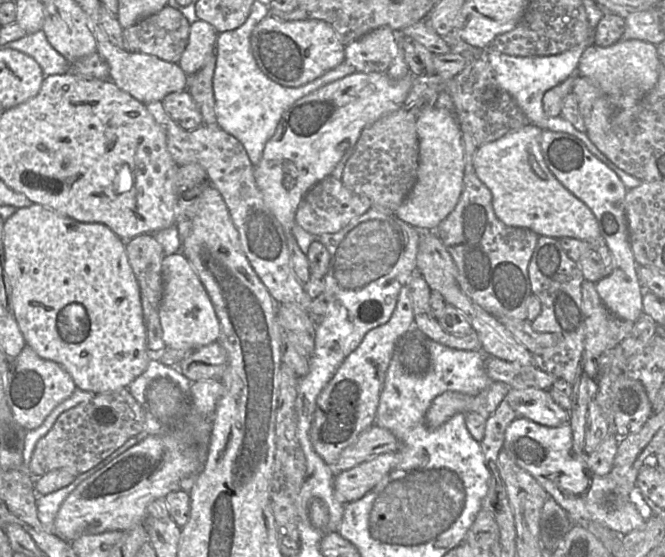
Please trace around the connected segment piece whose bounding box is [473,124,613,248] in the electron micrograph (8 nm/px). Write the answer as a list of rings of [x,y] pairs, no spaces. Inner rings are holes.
[[[528,124],[476,149],[473,166],[478,178],[491,191],[495,215],[507,226],[530,229],[539,236],[551,236],[557,239],[573,237],[589,241],[595,248],[599,244],[604,244],[597,219],[601,220],[601,216],[609,216],[609,208],[613,208],[613,206],[609,206],[611,202],[607,200],[593,201],[592,211],[587,204],[570,192],[546,165],[541,152],[541,134],[540,127]]]

